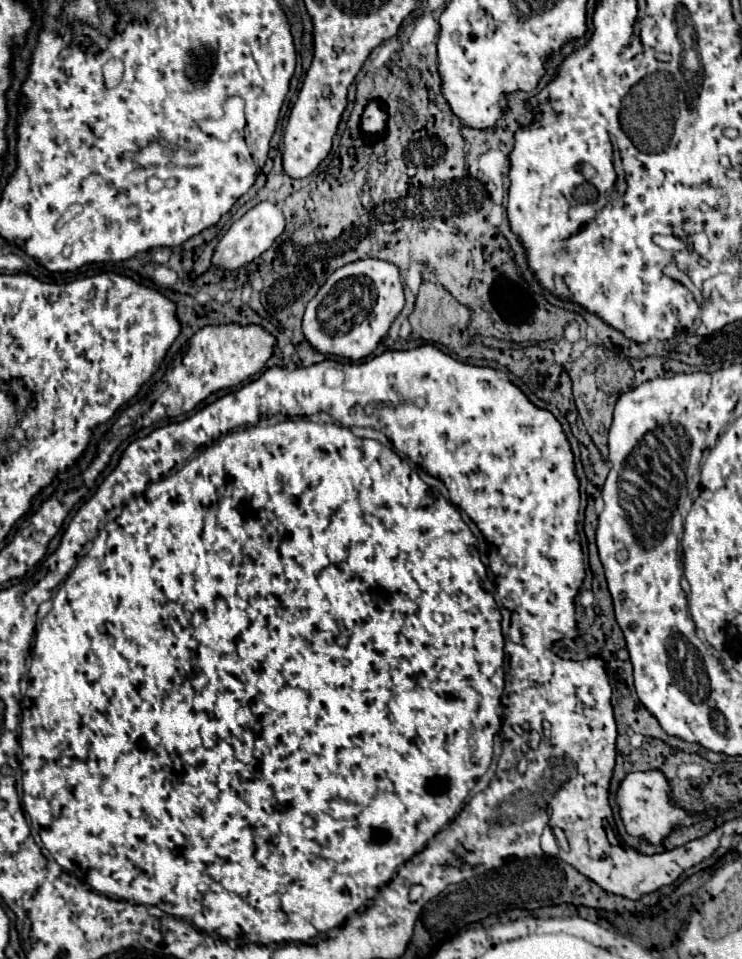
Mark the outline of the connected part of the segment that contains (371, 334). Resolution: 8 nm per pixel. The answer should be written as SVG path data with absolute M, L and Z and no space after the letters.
M357 260L337 268L319 288L303 314L305 340L321 354L363 360L375 352L389 326L403 310L403 282L395 264L385 260Z

